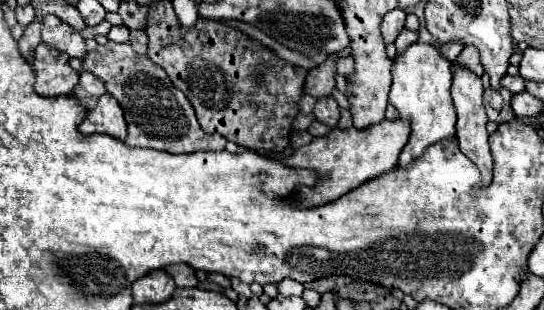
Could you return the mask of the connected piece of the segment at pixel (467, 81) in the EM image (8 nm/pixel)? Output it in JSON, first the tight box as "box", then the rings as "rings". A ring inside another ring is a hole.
{"box":[451,68,493,186],"rings":[[[455,68],[451,96],[453,96],[455,110],[457,110],[457,140],[459,140],[459,148],[479,168],[479,172],[483,176],[483,186],[489,186],[491,176],[493,176],[493,160],[491,160],[491,150],[489,150],[489,142],[487,142],[489,134],[485,130],[487,114],[485,114],[483,100],[481,100],[481,96],[483,96],[481,78],[475,76],[471,70]]]}

